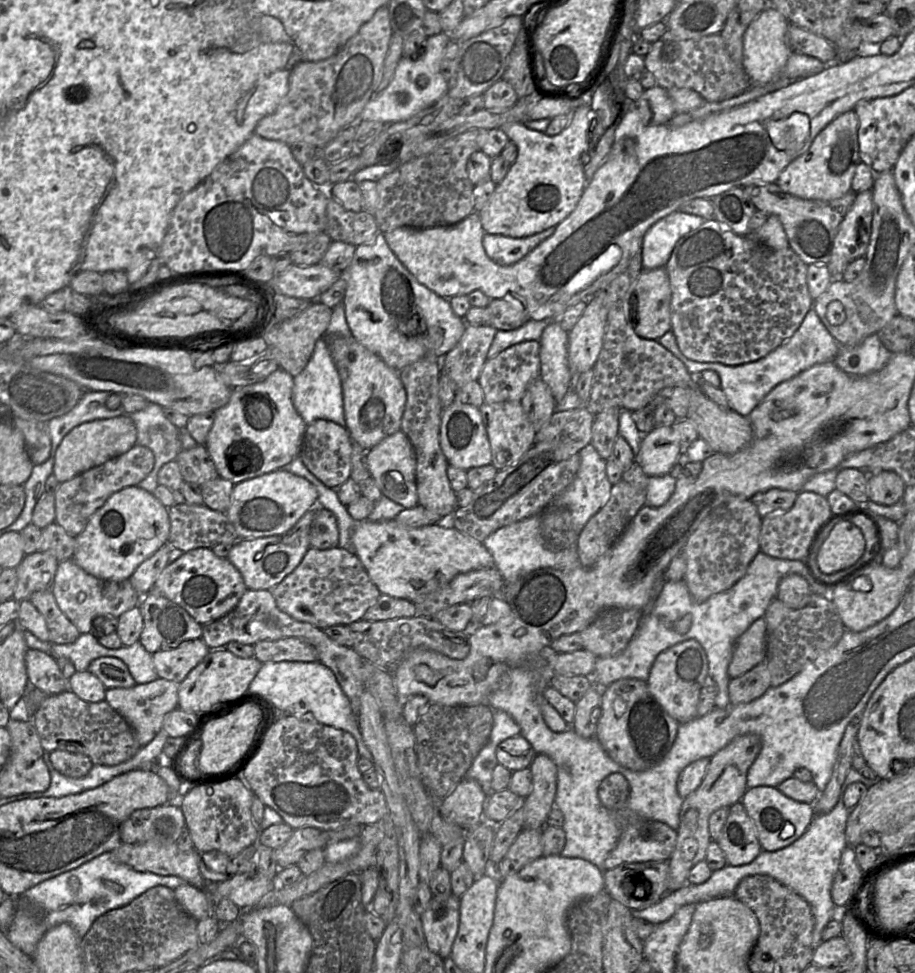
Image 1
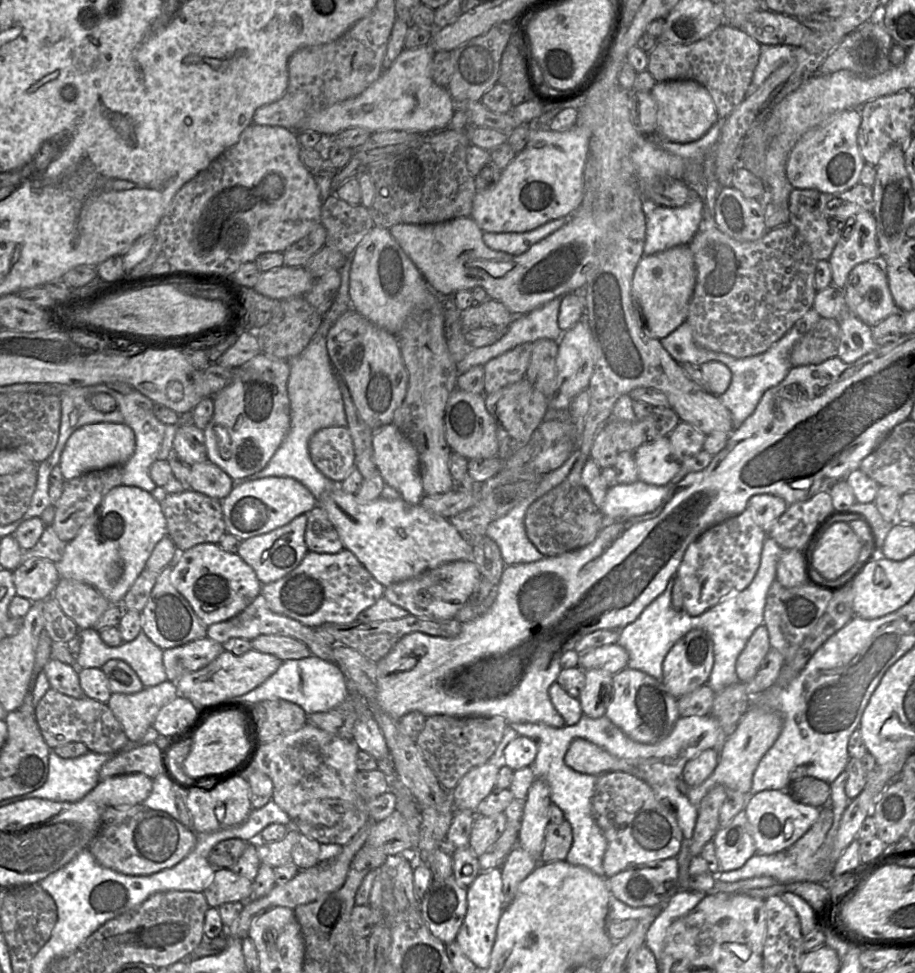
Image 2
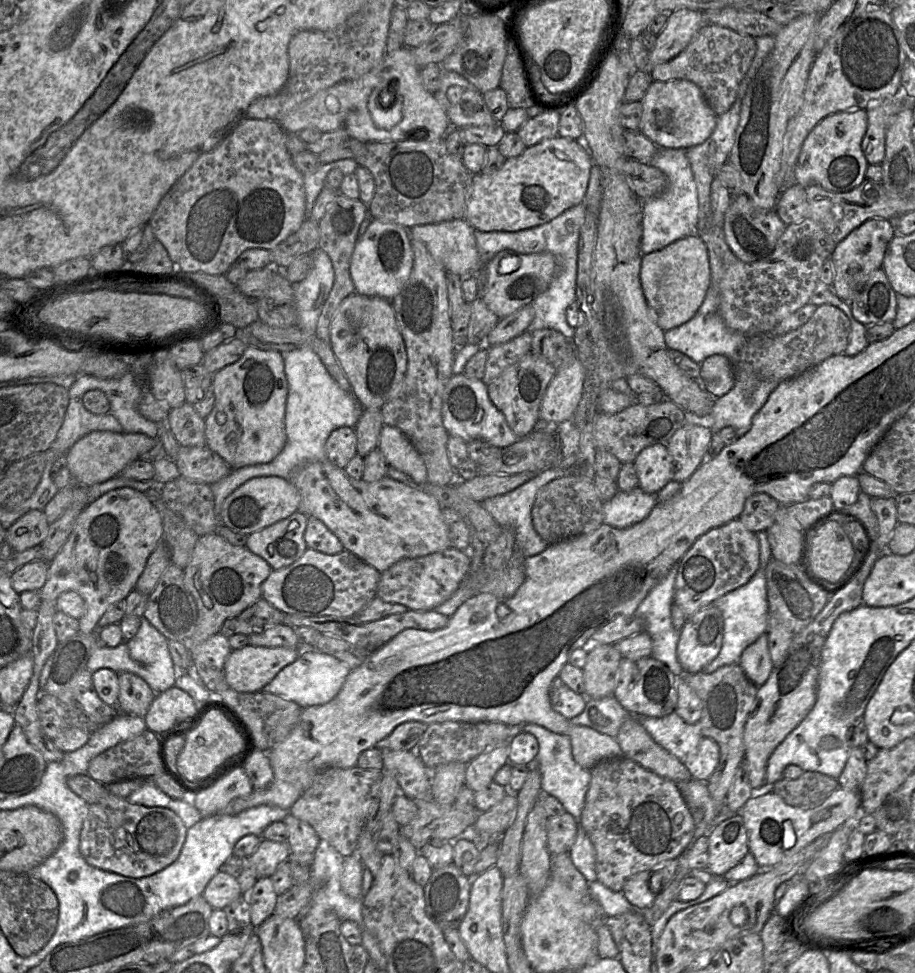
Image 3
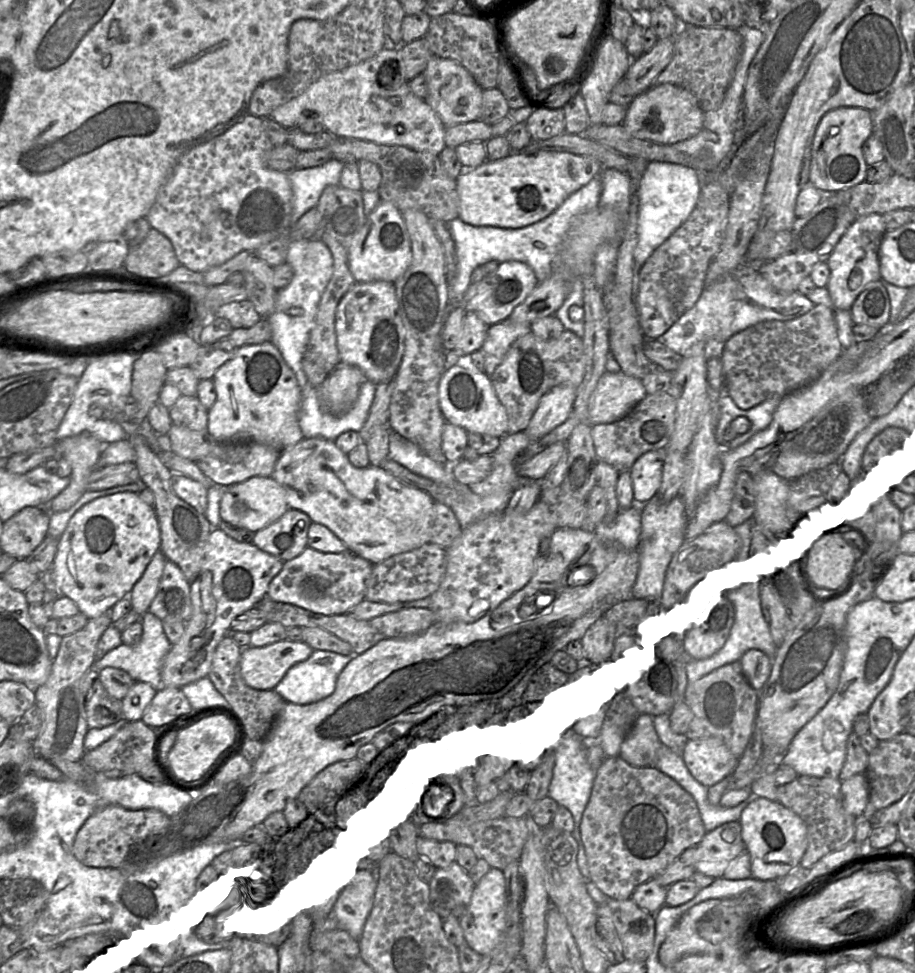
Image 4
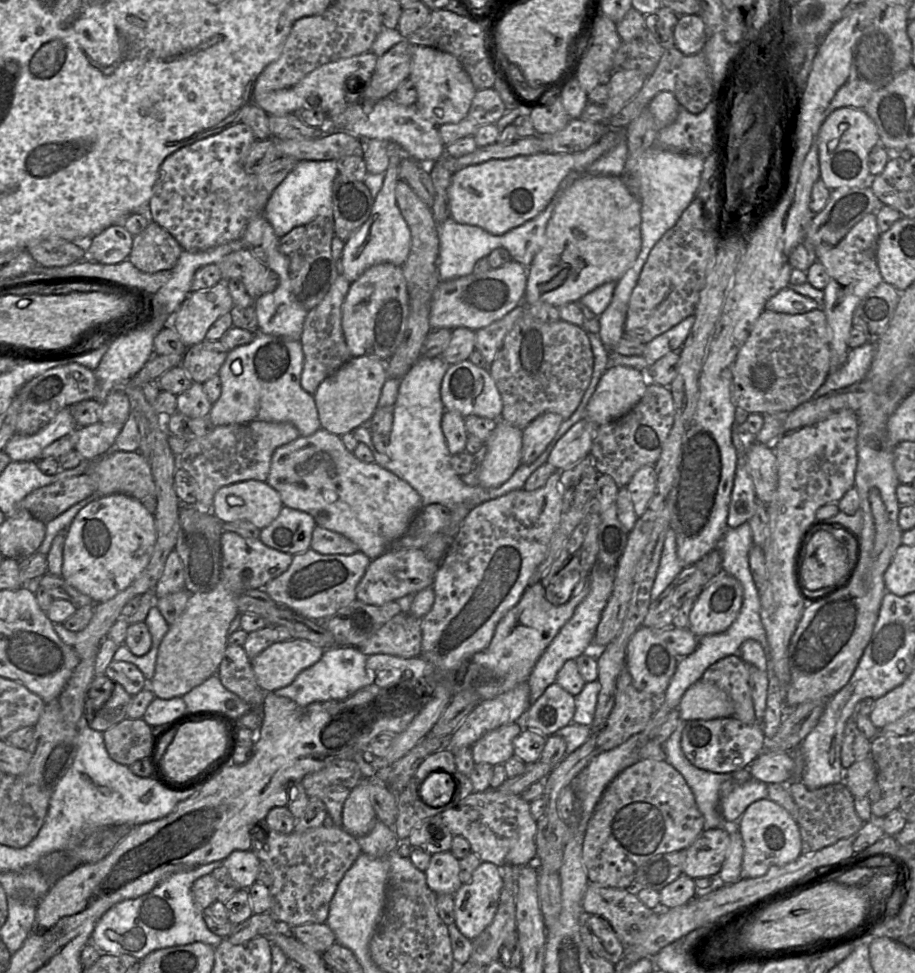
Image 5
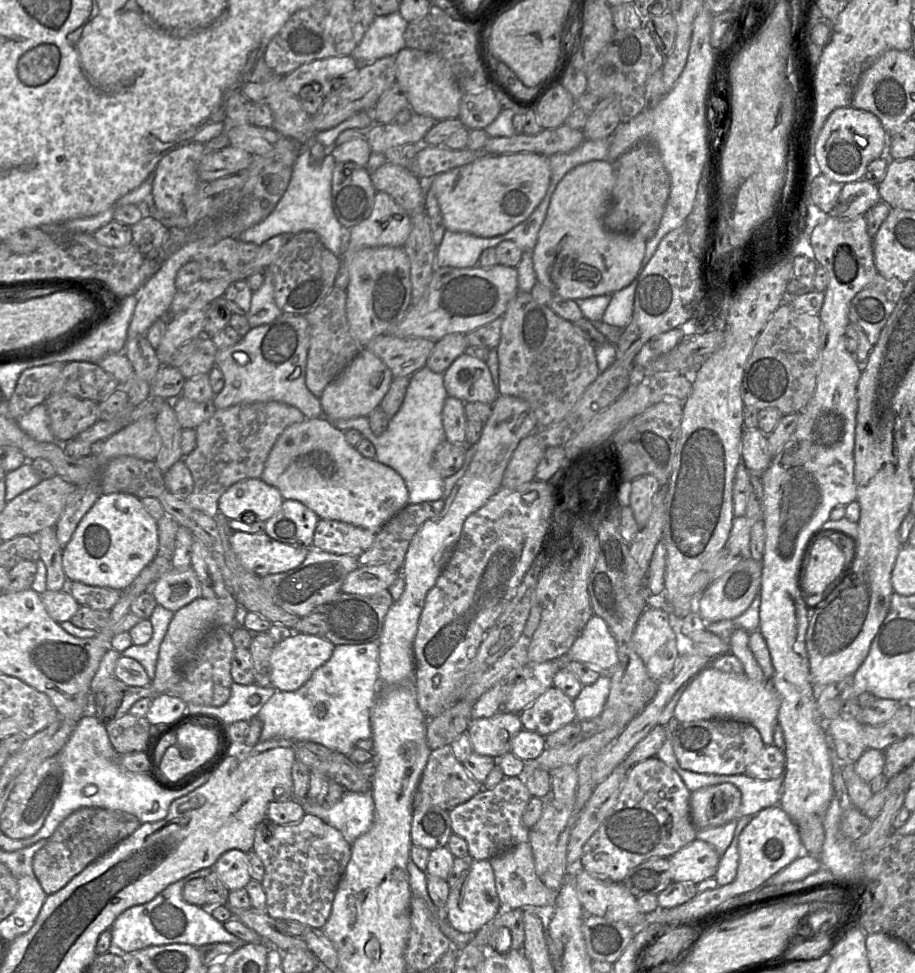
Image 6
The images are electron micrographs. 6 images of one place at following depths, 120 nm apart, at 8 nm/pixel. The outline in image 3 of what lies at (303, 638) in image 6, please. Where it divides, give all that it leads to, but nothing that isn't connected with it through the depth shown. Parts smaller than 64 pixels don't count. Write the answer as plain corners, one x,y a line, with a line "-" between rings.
248,644
228,655
224,663
226,682
238,692
259,692
299,655
296,648

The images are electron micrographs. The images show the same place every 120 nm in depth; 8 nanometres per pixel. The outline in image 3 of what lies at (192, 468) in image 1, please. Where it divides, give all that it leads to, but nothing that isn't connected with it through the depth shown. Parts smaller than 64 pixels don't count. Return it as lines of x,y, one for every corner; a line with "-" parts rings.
187,402
171,409
167,424
180,446
201,447
206,445
205,420

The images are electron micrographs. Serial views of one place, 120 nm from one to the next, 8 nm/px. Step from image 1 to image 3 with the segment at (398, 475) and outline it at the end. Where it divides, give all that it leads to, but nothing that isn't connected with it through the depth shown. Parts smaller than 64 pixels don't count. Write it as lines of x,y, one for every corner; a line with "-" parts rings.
384,425
378,448
384,455
388,466
405,473
413,485
422,487
428,483
425,462
402,431

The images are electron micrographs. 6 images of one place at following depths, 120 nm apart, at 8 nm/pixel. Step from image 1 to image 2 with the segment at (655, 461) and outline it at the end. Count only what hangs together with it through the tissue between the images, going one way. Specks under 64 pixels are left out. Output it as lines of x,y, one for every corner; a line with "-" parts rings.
668,437
643,444
634,451
638,479
655,486
670,485
680,463

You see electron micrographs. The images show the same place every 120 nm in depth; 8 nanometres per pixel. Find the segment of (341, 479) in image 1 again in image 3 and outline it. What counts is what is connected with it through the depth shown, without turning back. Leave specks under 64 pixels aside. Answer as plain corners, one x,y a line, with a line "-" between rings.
340,427
331,432
326,443
327,459
339,468
345,469
357,454
357,435
353,427

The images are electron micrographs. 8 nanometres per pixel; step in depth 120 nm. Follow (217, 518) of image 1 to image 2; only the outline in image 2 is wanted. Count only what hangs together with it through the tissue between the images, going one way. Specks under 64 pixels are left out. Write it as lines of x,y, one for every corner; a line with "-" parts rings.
186,489
181,493
167,494
160,502
167,522
167,535
173,540
179,552
197,544
216,543
227,533
222,511
222,500

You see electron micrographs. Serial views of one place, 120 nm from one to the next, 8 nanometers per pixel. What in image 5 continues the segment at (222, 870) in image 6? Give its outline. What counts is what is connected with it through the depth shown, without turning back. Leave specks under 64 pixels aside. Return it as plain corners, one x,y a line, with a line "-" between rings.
233,851
221,863
240,889
248,889
257,882
260,860
253,851

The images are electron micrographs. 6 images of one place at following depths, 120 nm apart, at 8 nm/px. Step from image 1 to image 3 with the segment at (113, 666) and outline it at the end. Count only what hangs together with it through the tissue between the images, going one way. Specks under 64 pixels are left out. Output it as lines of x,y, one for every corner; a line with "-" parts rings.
117,672
119,695
117,708
119,712
142,716
146,714
156,693
141,677
131,672

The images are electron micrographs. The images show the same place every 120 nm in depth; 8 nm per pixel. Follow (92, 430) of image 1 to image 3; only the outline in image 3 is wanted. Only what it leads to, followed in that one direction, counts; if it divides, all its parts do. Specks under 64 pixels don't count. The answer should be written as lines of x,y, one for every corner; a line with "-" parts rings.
94,431
79,439
65,454
64,463
73,481
81,485
94,485
119,475
125,467
152,450
156,439
140,433
114,433

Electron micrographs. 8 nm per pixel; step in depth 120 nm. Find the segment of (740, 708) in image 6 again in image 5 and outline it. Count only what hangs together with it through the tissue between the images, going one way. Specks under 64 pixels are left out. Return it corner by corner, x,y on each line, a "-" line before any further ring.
701,679
682,696
678,711
684,722
733,717
734,706
725,691

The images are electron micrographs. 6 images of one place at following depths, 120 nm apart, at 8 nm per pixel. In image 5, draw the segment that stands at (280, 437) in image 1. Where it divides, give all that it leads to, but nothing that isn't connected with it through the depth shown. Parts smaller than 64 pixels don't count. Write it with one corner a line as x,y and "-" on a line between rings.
257,332
249,344
230,350
218,372
221,394
211,405
209,419
214,427
248,424
253,421
293,424
299,436
310,436
321,423
313,395
301,387
304,354
300,340

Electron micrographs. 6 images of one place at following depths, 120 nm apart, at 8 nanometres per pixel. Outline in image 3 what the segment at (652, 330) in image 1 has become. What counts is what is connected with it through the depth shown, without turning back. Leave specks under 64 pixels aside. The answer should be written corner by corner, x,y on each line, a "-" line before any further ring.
698,235
681,238
666,247
642,256
640,282
649,307
656,314
656,321
663,331
676,328
689,321
701,307
710,285
709,254

